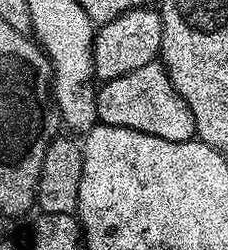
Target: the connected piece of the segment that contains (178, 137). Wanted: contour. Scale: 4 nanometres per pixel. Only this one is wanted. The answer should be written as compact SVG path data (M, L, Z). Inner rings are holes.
M161 60L144 63L144 67L136 67L136 71L120 75L120 79L105 82L97 90L97 95L98 119L103 125L128 127L132 131L144 131L169 141L189 141L195 136L192 111L176 87L172 87Z

